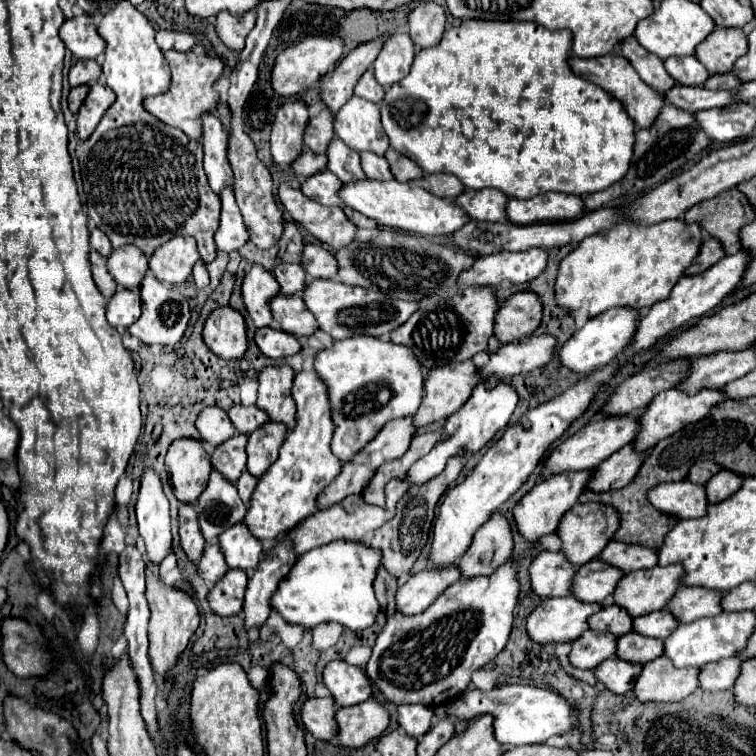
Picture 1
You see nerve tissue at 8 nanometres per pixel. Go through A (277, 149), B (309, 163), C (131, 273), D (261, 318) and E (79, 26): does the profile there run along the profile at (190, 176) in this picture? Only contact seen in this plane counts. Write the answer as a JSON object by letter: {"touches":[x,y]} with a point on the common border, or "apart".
{"A":"apart","B":"apart","C":{"touches":[135,246]},"D":"apart","E":{"touches":[103,40]}}

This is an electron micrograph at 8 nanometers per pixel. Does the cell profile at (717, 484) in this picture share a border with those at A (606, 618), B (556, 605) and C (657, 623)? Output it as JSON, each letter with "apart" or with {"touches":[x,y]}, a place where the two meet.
{"A":"apart","B":"apart","C":"apart"}

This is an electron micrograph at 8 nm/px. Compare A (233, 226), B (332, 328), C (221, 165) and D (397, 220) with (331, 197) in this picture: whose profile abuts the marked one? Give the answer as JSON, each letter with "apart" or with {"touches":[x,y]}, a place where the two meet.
{"A":"apart","B":"apart","C":"apart","D":{"touches":[339,195]}}

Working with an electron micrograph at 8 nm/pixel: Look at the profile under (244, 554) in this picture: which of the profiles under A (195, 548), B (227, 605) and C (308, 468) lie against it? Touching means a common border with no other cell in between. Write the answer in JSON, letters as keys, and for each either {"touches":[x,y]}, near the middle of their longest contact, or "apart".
{"A":"apart","B":{"touches":[239,569]},"C":{"touches":[250,532]}}

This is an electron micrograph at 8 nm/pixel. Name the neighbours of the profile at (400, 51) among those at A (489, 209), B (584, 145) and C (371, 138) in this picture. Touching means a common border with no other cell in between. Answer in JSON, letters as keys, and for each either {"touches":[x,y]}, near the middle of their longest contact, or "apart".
{"A":"apart","B":{"touches":[407,73]},"C":"apart"}

